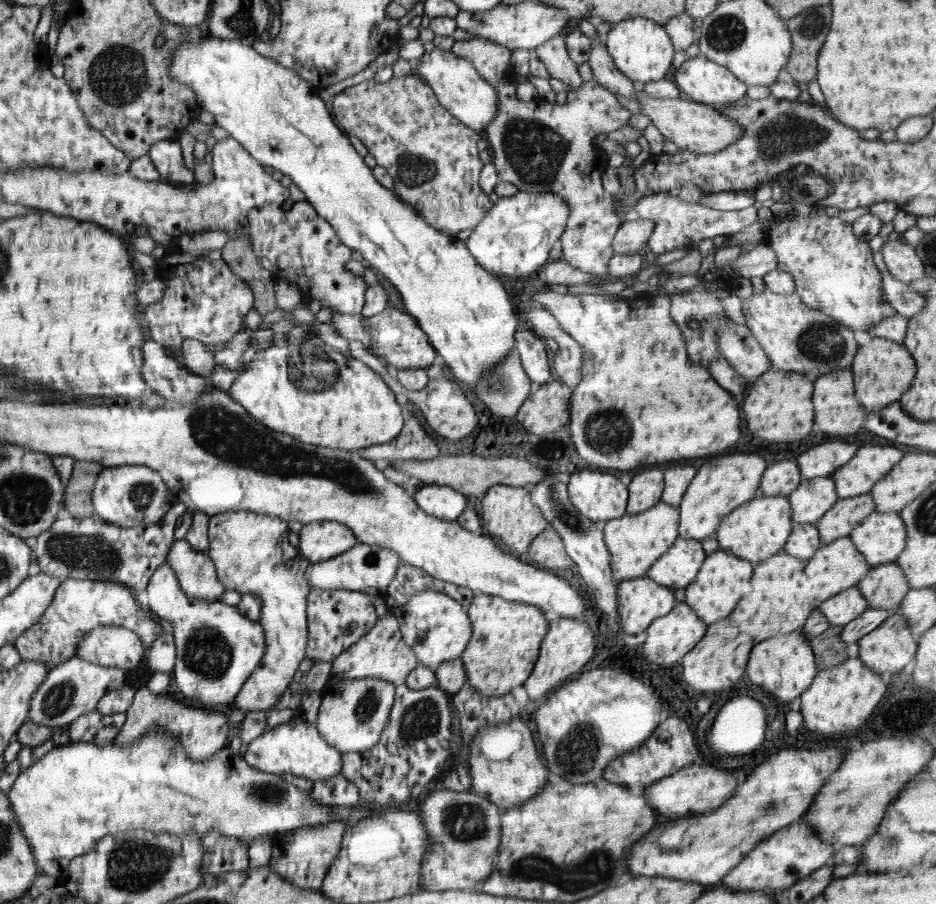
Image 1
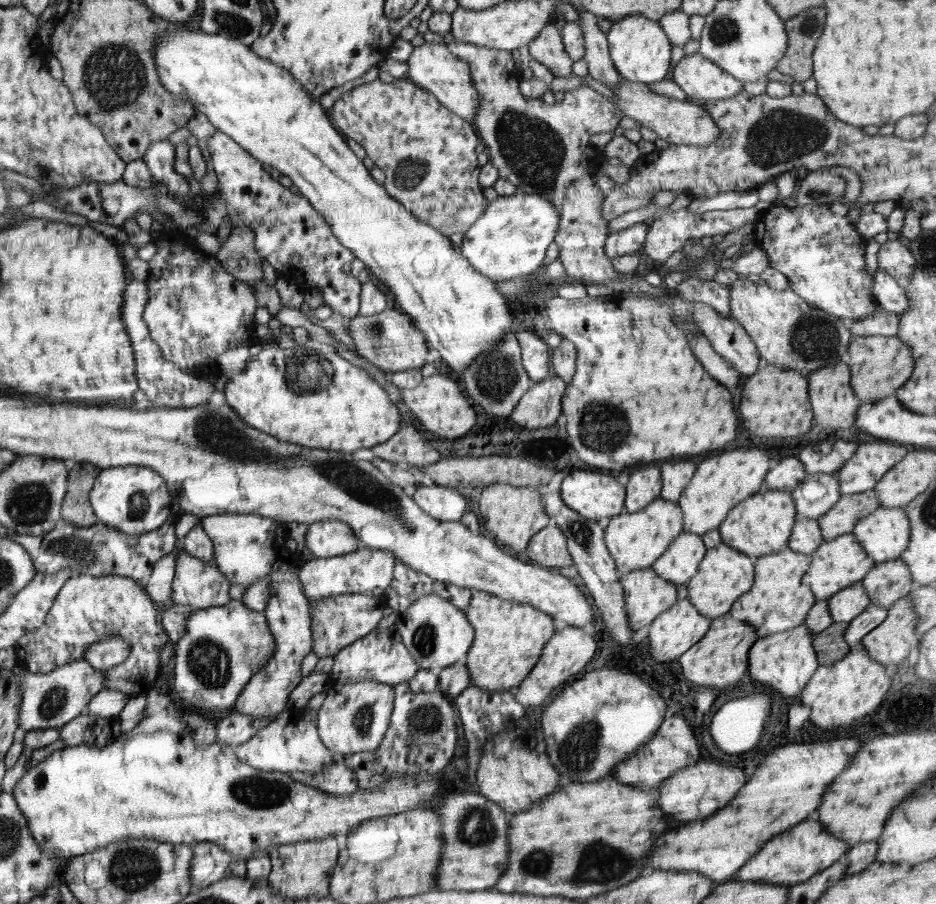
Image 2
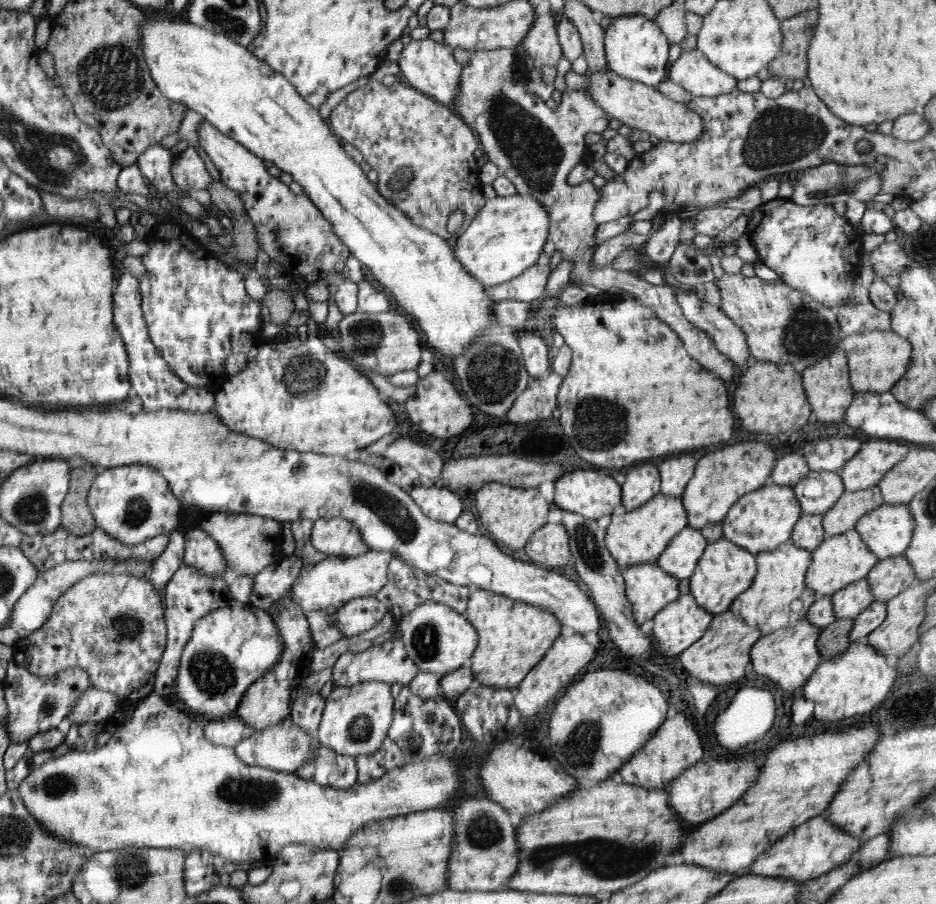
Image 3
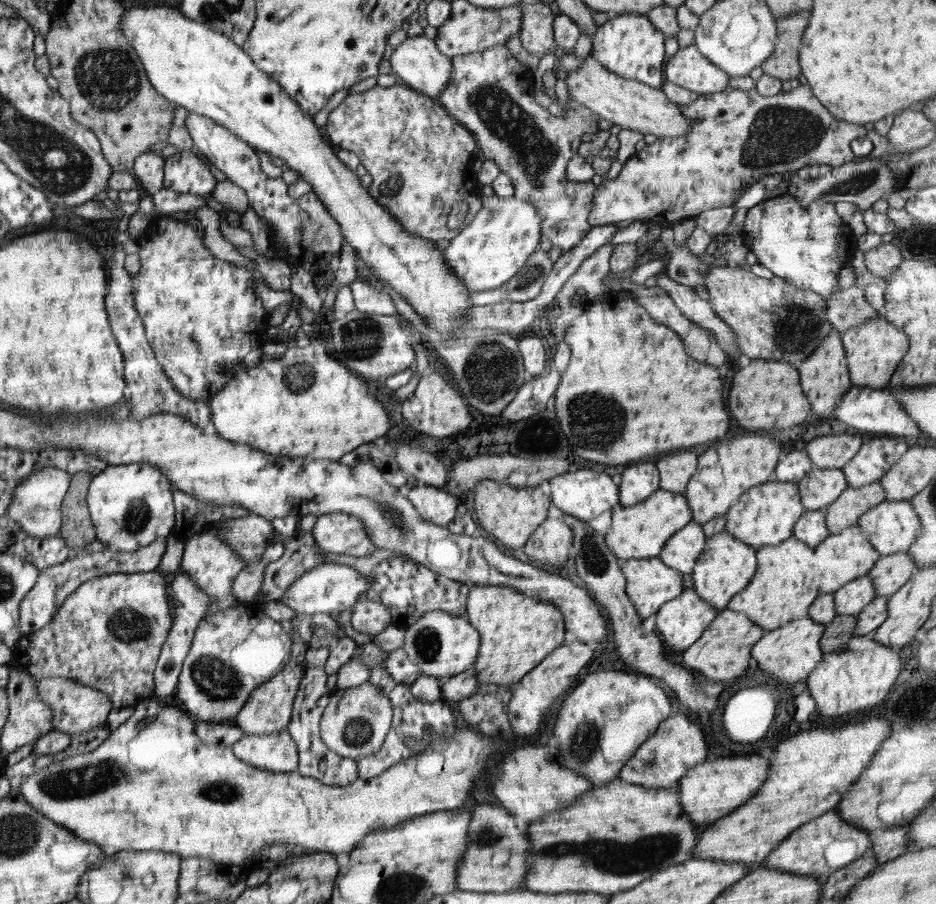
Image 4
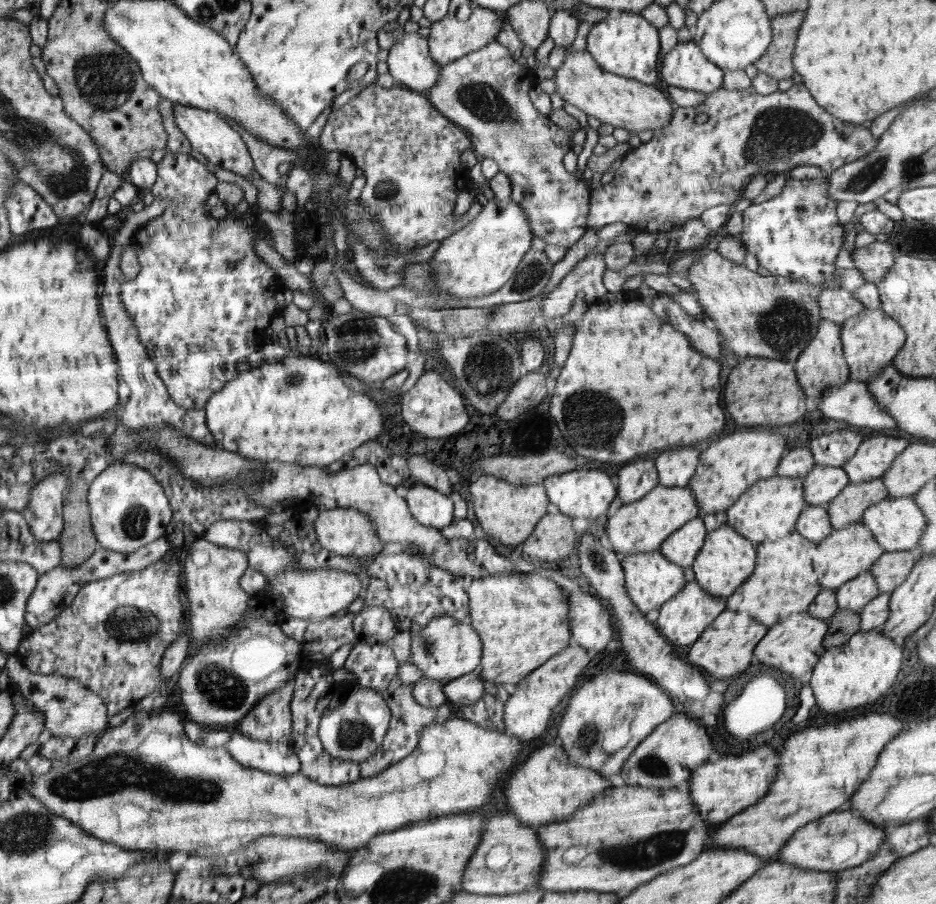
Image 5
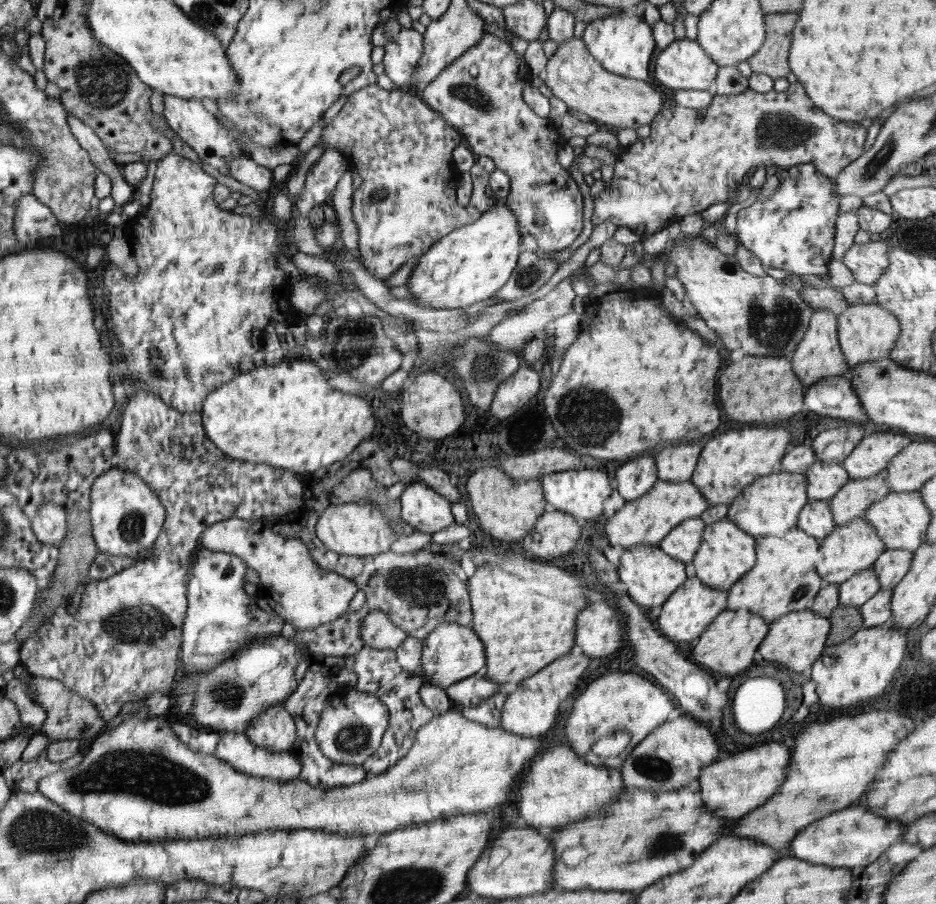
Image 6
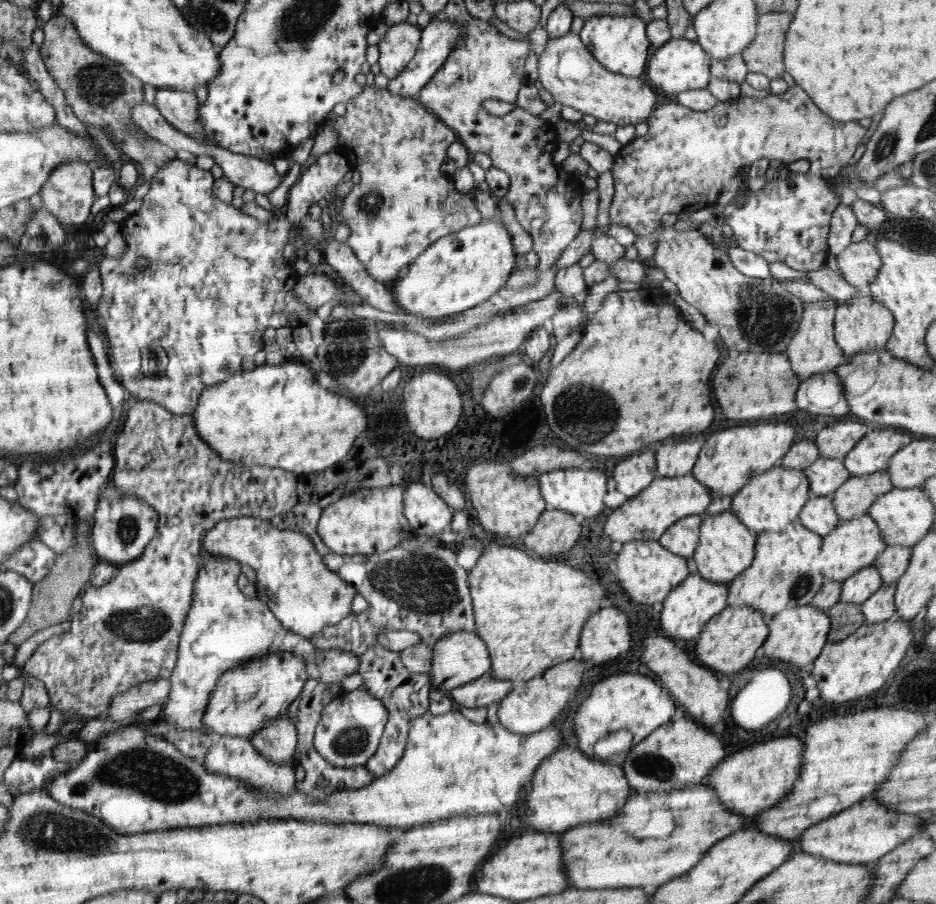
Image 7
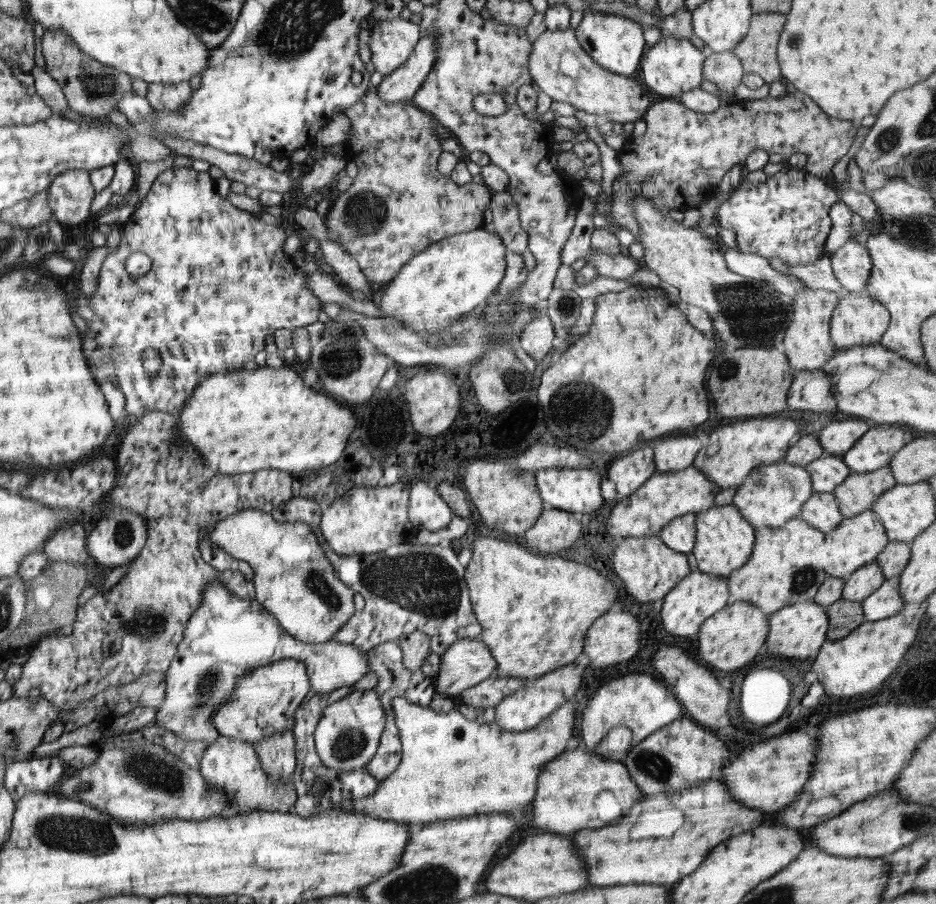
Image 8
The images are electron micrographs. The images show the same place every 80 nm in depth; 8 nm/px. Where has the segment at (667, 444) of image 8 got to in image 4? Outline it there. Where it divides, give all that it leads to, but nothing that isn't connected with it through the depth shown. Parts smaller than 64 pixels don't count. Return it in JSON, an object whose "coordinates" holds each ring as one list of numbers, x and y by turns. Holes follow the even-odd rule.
{"coordinates":[[692,452,669,454,655,462,659,472,659,489,684,493,697,469,698,455]]}

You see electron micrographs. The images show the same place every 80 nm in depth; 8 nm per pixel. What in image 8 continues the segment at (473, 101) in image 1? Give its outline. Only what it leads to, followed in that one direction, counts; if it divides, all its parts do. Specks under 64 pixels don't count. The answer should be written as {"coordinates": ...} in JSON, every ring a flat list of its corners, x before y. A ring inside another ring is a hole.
{"coordinates":[[403,17,376,21,370,31,369,49,375,72,391,74,413,53,420,27]]}

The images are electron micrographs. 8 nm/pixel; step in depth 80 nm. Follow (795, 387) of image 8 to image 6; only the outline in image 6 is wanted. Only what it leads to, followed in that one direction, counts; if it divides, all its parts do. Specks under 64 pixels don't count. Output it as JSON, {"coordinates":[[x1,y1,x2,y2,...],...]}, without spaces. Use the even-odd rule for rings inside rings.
{"coordinates":[[847,376,824,377,805,388,805,410,816,415,841,419,846,422,874,428,872,419,864,413,857,394,853,391]]}

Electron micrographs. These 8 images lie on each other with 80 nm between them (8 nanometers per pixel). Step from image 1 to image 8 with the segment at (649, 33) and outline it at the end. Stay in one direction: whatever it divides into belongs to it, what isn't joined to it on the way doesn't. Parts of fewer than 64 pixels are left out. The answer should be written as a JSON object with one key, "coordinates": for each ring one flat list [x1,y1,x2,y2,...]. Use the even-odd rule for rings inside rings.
{"coordinates":[[586,11,575,30,576,38,586,54,602,68,624,77,636,76,644,51,648,47,644,41,642,25,633,19,603,13]]}

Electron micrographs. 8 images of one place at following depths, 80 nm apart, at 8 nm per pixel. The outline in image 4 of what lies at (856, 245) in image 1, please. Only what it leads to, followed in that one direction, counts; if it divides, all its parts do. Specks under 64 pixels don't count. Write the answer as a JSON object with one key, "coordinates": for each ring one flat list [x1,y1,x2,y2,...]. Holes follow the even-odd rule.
{"coordinates":[[789,192,779,197,765,199,761,204,748,209,741,235,749,250,755,254,758,263,777,277,785,278,788,284,817,292,826,300,831,294,841,291,836,278,843,264,848,261,855,262,857,236,848,230,848,225,835,212,835,204,823,200,815,200,811,203,804,205,796,195]]}

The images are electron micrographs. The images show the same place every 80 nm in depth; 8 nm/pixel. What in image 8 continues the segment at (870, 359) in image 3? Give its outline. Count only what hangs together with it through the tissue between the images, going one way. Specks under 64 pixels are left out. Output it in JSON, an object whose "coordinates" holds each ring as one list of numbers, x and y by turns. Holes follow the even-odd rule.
{"coordinates":[[847,295,834,307,830,338,837,349,876,344,881,341,890,319,884,305,872,297]]}

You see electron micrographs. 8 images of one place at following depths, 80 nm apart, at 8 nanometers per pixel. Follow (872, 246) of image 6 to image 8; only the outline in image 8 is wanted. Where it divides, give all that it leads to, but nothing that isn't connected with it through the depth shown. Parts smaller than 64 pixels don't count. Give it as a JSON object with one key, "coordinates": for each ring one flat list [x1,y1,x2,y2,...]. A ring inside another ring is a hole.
{"coordinates":[[848,240,830,255,835,279,847,290,848,295,862,292,873,267,868,249,859,241]]}

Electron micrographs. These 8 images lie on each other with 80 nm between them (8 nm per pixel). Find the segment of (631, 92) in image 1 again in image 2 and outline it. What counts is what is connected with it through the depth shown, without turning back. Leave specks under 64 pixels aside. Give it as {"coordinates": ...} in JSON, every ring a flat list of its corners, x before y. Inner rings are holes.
{"coordinates":[[578,11,579,27,584,35,585,55,589,76,602,84,617,87,624,78,616,71,609,55,606,33,598,27,599,17,588,11]]}

